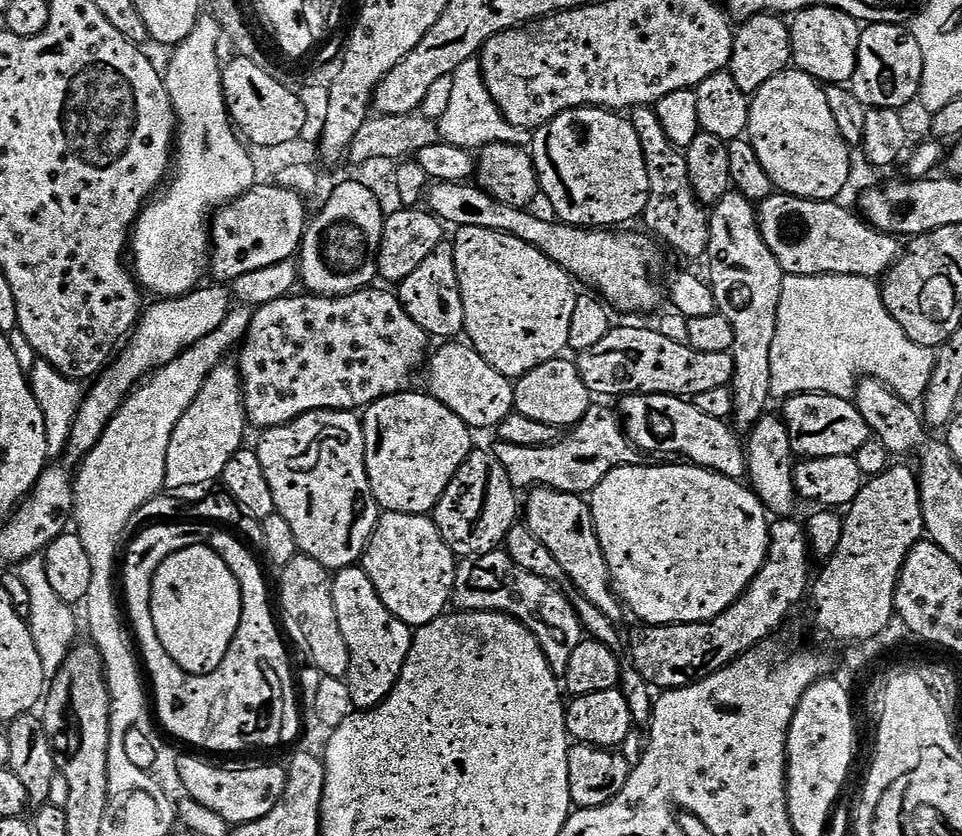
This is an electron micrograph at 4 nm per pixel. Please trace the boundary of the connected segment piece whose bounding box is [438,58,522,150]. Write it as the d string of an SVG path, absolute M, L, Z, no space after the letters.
M473 58L462 62L462 66L458 66L458 70L452 73L451 78L454 82L454 91L450 94L450 106L446 106L446 114L442 114L438 122L443 143L469 150L481 150L490 143L515 145L520 140L518 138L522 136L521 129L515 128L490 98L484 75L480 72L479 59Z

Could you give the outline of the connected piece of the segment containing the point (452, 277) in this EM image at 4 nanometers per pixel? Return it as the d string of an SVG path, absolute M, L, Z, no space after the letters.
M445 242L436 247L434 254L410 274L410 278L401 280L398 285L400 305L410 314L414 322L429 337L448 336L444 338L456 338L464 332L464 307L462 306L462 294L458 286L458 270L454 266L454 250L452 244Z

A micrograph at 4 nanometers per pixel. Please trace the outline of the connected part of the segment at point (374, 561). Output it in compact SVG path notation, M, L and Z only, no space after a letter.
M384 512L381 515L362 557L364 573L370 578L370 582L374 582L374 590L382 598L384 605L403 624L413 629L421 628L422 625L434 622L440 616L445 615L452 599L457 563L458 557L450 550L450 546L446 546L435 519L397 512Z

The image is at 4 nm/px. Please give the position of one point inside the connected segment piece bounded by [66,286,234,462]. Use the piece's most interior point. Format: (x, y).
(165, 330)

